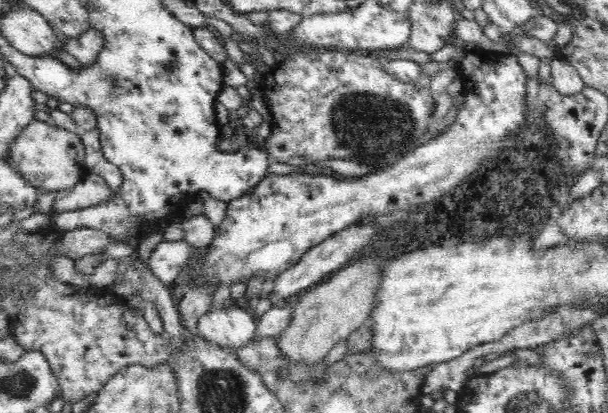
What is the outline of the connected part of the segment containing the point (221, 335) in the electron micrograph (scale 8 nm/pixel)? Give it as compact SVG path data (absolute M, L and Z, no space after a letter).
M214 303L199 317L197 334L232 351L250 343L256 335L256 324L248 307Z

